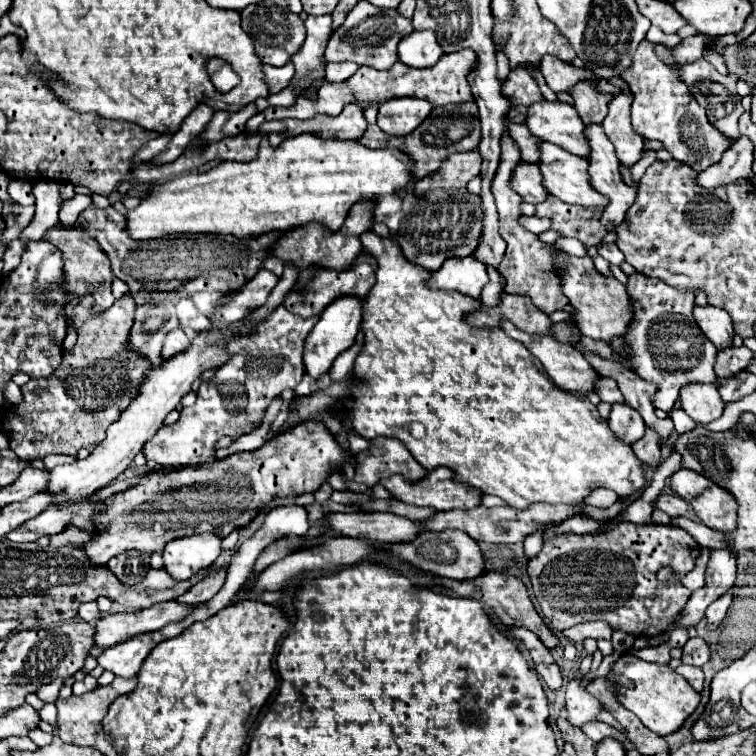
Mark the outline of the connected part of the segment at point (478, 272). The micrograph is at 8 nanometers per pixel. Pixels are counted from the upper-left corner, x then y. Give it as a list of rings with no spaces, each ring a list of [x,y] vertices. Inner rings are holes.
[[[474,256],[448,258],[438,270],[430,272],[428,278],[428,286],[434,290],[456,290],[472,298],[480,296],[486,282],[486,266]]]

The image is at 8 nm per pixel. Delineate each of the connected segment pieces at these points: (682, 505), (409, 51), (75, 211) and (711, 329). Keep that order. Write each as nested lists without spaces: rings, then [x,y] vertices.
[[[660,494],[654,506],[664,510],[672,518],[688,514],[688,502],[684,498],[680,498],[680,496],[676,496],[676,494]]]
[[[432,30],[412,32],[400,40],[400,62],[410,68],[430,68],[444,54]]]
[[[76,194],[68,200],[64,200],[60,206],[60,222],[64,226],[74,226],[80,213],[90,207],[91,204],[91,197],[83,194]]]
[[[694,306],[694,318],[700,330],[708,336],[714,346],[730,346],[730,338],[734,334],[732,320],[726,310],[714,306]]]

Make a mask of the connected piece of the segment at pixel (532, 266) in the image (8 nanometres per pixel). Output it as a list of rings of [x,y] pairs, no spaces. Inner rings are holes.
[[[508,132],[504,134],[504,162],[500,162],[500,174],[496,174],[492,182],[492,194],[496,198],[496,208],[498,208],[498,220],[500,220],[500,234],[506,240],[506,254],[502,264],[498,266],[498,272],[504,276],[506,294],[522,294],[532,300],[532,304],[546,314],[554,310],[562,310],[568,304],[568,298],[562,294],[562,274],[556,268],[556,260],[552,254],[552,246],[542,244],[536,234],[524,230],[516,220],[520,216],[520,198],[508,190],[508,178],[512,176],[512,166],[520,162],[520,152],[516,150],[516,144],[512,138],[508,138]]]

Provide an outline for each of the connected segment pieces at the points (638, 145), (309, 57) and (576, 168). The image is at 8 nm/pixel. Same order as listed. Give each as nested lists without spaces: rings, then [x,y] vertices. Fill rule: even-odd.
[[[622,88],[608,102],[608,116],[602,122],[606,136],[610,138],[610,142],[616,148],[618,160],[628,166],[632,166],[640,160],[642,146],[644,146],[642,136],[632,130],[630,104],[632,104],[632,92],[628,88]]]
[[[308,16],[304,20],[306,26],[306,42],[296,52],[296,58],[292,58],[296,66],[296,74],[304,74],[304,70],[316,70],[320,66],[320,58],[324,56],[326,42],[332,34],[332,16]]]
[[[540,142],[540,170],[542,186],[552,196],[568,204],[606,206],[608,200],[588,184],[588,160],[582,156],[568,154],[550,142]]]

